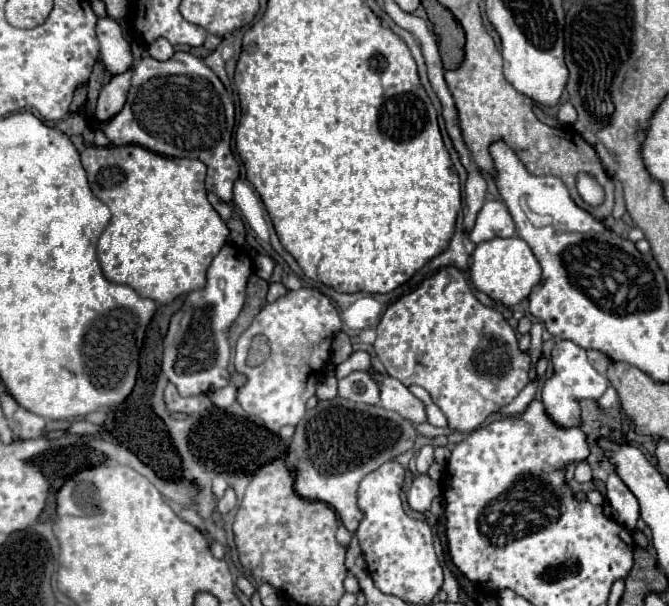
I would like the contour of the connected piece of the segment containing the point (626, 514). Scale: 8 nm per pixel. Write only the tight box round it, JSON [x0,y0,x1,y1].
[605,472,639,530]

